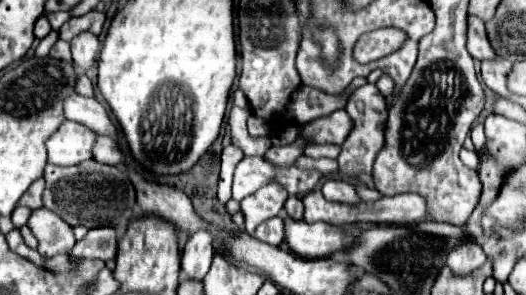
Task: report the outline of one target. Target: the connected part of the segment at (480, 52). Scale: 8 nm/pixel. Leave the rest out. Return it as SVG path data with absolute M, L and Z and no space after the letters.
M468 16L468 52L480 62L498 58L498 54L494 52L490 40L486 36L484 22L476 16Z

